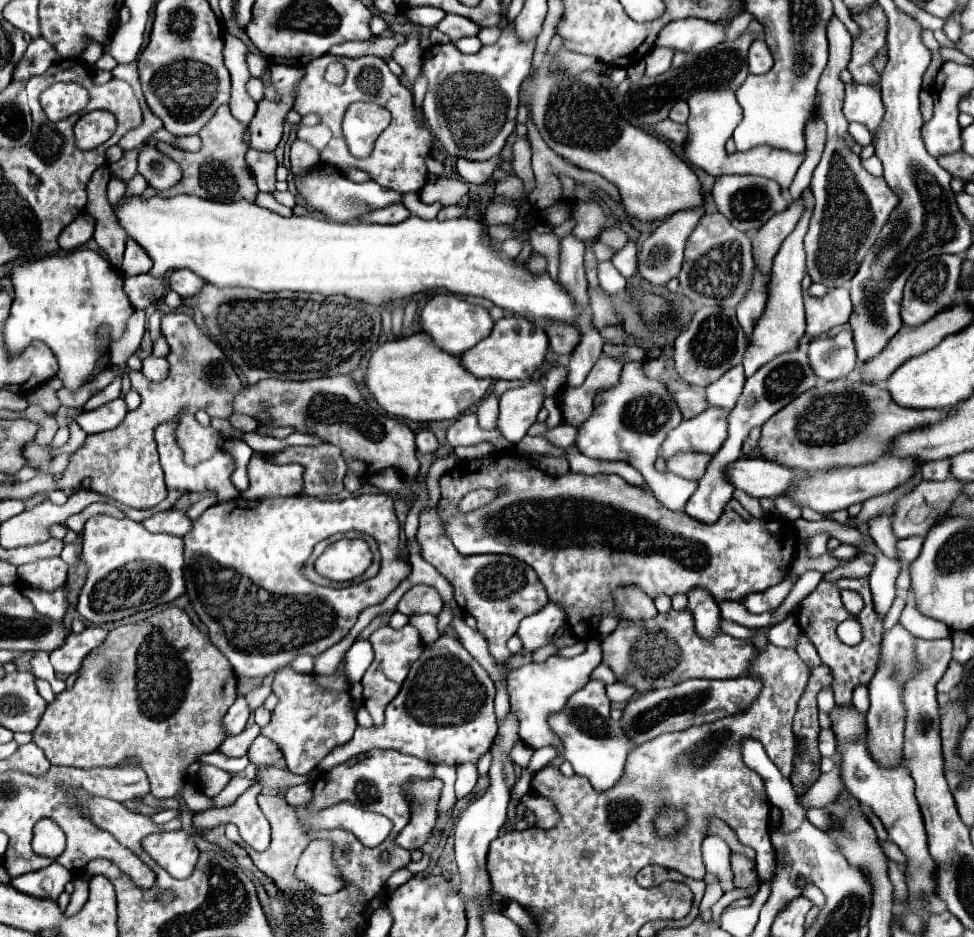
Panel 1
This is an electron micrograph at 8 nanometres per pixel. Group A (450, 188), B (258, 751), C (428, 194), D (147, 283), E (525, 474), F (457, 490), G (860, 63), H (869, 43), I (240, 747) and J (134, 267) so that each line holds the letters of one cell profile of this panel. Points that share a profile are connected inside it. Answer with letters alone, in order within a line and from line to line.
A C
B
D
E F
G H
I
J

